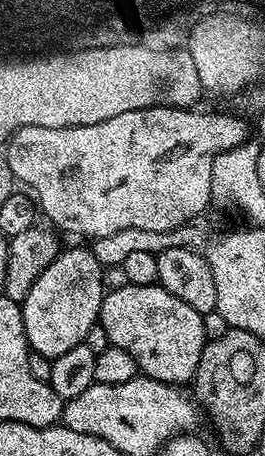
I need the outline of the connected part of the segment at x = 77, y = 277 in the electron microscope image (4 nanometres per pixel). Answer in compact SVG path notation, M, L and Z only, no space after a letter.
M76 245L80 246L61 249L54 261L36 277L22 303L28 345L34 352L42 352L42 356L50 359L81 345L86 332L100 320L106 293L104 270L94 251L87 250L84 247L87 245Z

